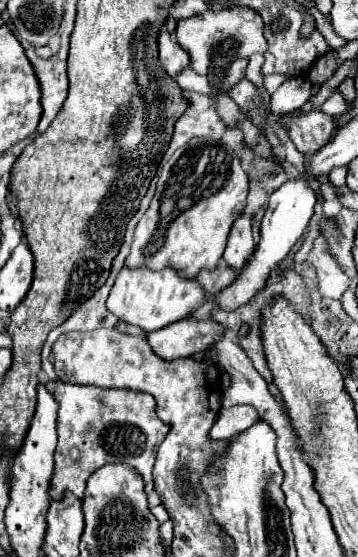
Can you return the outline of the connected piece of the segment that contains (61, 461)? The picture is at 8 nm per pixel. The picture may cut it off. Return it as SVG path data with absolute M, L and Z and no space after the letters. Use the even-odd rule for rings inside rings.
M46 382L46 388L58 400L58 446L54 452L54 474L50 496L60 500L64 492L72 492L82 500L88 476L104 464L128 464L136 468L144 482L150 504L160 504L160 494L154 490L152 468L156 448L168 434L168 426L156 416L156 400L152 394L134 390L82 388L70 382ZM128 426L128 428L122 428Z

